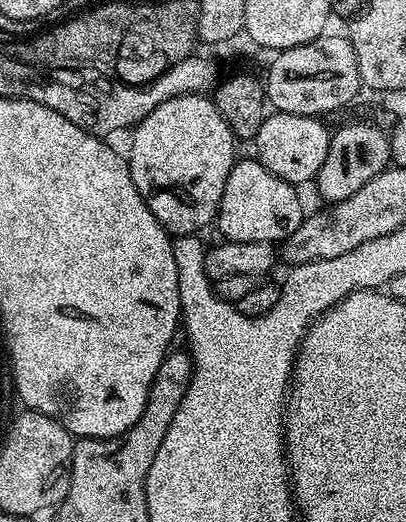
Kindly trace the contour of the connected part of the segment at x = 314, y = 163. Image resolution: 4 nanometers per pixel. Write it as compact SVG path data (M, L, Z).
M274 111L266 115L263 126L259 126L255 137L257 144L256 159L271 174L283 178L294 186L302 186L308 182L316 181L319 166L323 166L323 158L327 158L330 129L325 129L324 119L315 116L300 116Z

